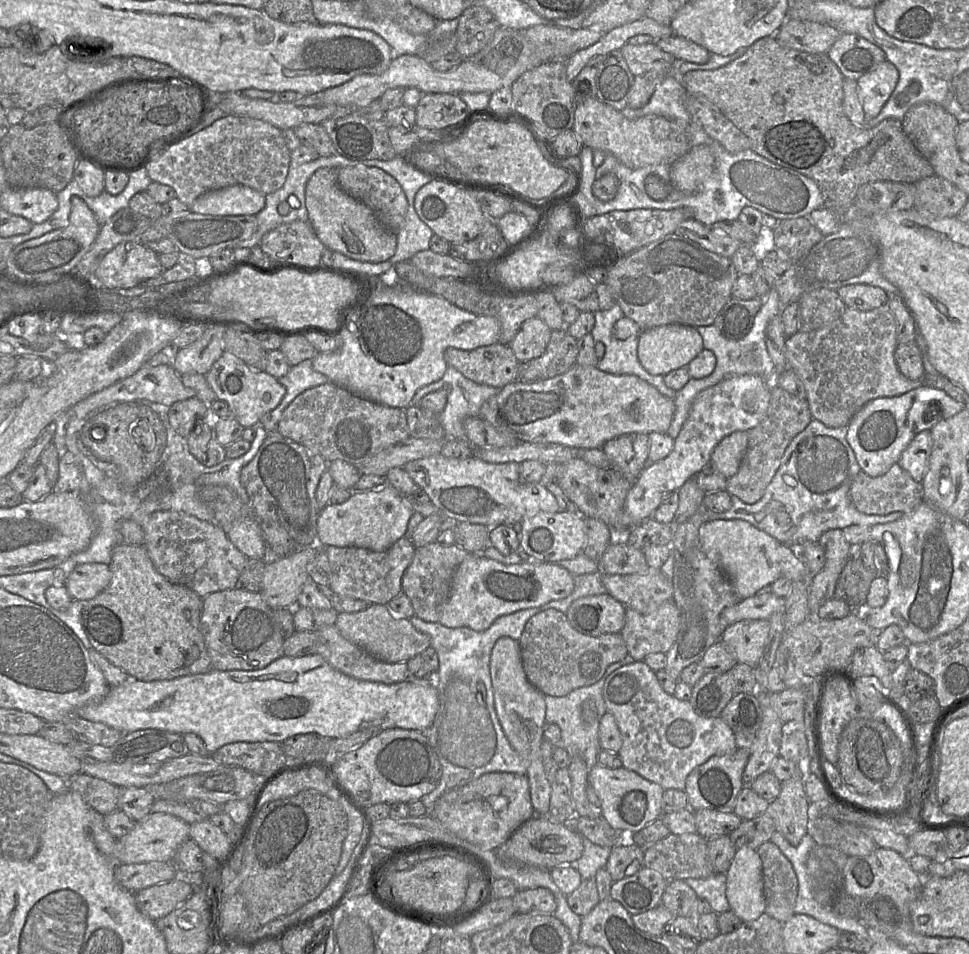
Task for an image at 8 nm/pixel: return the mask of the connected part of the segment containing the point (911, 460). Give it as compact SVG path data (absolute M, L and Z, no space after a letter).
M923 430L912 439L898 460L898 464L917 482L925 476L932 444L931 431Z

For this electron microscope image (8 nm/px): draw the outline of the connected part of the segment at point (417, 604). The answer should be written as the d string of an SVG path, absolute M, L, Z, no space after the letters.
M443 526L434 542L415 549L413 560L403 575L402 592L411 600L415 615L426 622L439 622L442 607L450 594L454 572L470 554L454 543L453 528Z

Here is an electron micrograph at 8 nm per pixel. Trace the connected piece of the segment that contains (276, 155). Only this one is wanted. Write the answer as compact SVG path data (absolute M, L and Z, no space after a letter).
M225 115L209 127L192 133L162 151L146 165L146 170L153 182L172 187L176 198L190 207L203 193L235 184L249 186L266 195L273 193L284 185L290 164L291 150L285 142L282 130L259 119Z

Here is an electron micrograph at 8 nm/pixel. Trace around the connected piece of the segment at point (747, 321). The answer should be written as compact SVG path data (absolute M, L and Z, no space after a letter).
M732 297L717 315L713 325L730 340L741 340L750 332L755 316L762 307L762 298Z

